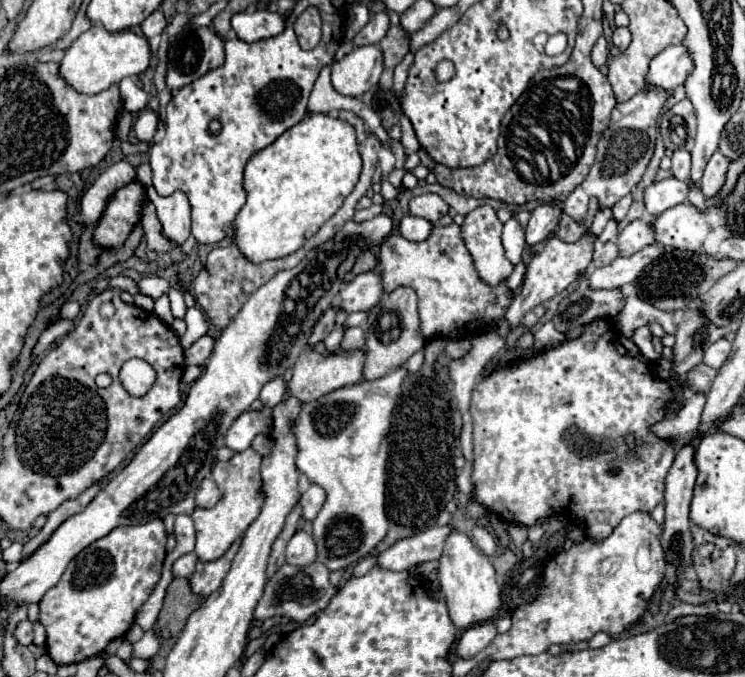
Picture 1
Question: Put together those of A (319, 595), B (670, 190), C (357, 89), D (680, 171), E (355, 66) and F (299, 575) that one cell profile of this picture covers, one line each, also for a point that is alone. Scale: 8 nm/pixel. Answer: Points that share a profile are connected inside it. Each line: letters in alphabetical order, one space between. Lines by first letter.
A F
B
C E
D

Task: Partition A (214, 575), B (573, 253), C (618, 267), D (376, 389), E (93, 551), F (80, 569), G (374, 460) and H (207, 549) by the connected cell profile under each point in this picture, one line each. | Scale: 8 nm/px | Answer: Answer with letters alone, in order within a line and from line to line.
A
B
C
D G
E F
H

